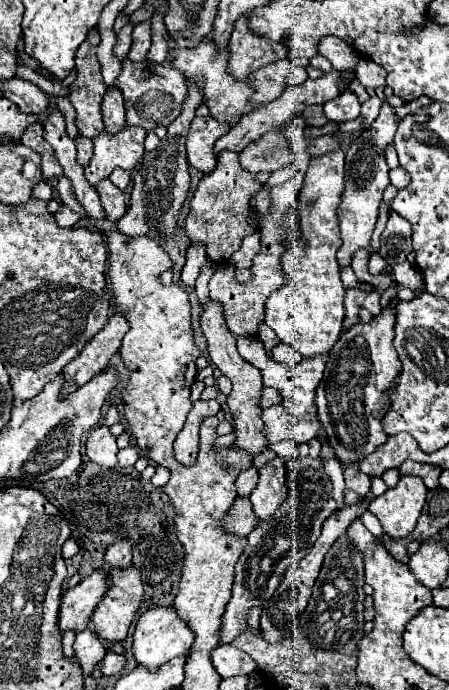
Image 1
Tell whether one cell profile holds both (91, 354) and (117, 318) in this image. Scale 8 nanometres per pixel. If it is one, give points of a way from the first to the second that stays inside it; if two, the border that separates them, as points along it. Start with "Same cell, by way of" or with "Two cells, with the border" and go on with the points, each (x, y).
Same cell, by way of (105, 337)

